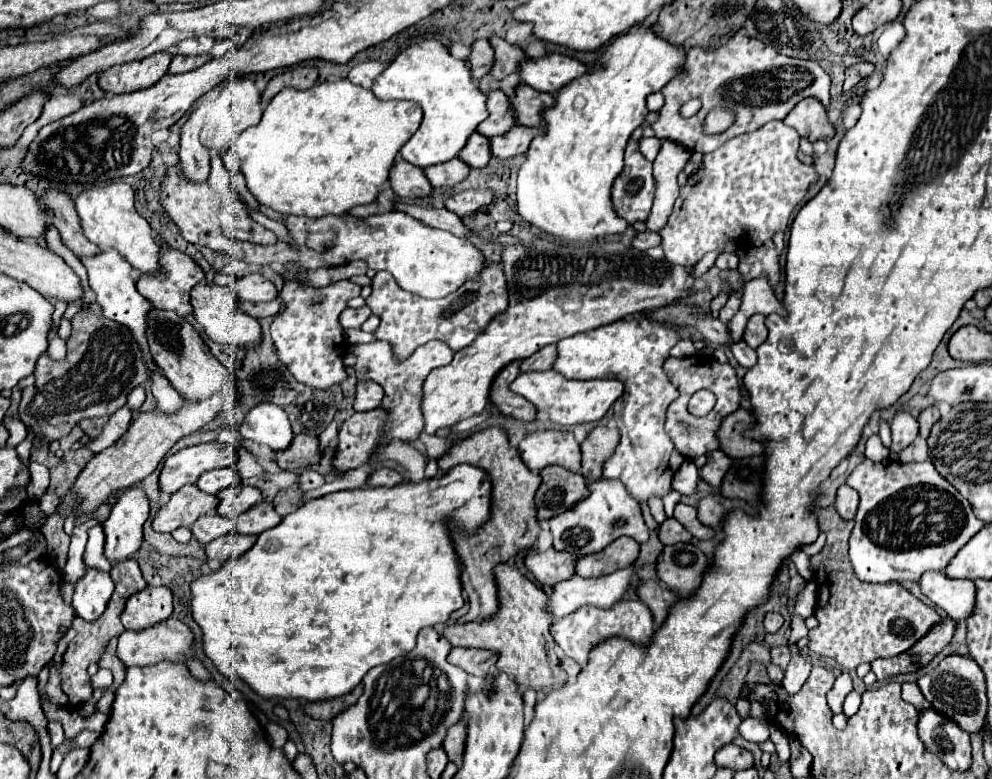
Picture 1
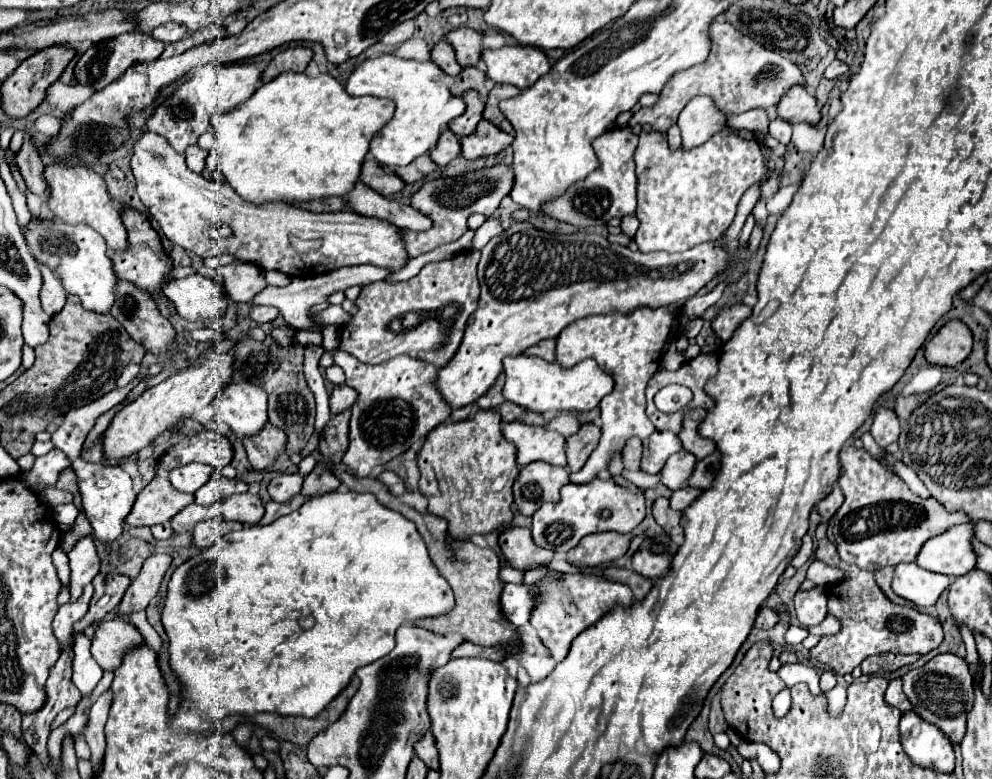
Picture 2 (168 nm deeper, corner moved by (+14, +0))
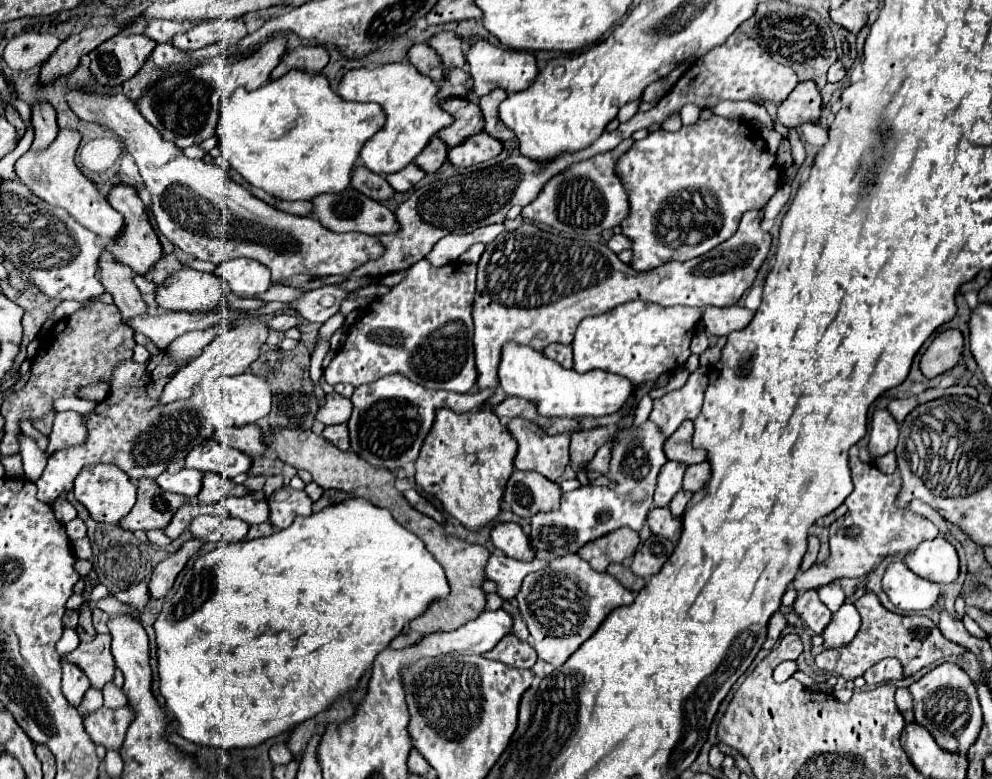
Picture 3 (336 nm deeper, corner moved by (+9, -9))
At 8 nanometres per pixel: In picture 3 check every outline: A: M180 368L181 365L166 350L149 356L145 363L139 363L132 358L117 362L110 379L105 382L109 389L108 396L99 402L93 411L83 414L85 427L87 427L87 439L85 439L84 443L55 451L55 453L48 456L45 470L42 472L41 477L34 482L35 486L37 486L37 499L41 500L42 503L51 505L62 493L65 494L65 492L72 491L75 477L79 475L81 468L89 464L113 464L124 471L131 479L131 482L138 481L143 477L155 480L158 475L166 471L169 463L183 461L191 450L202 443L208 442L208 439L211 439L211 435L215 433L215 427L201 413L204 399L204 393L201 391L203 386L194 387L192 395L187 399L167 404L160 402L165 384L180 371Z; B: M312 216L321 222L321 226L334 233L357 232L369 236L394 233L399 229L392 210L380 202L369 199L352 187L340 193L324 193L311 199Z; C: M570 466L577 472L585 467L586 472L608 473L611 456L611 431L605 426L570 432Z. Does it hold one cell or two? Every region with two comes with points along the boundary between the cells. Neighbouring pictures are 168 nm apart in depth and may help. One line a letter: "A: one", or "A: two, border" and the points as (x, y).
A: one
B: one
C: two, border (609, 442), (607, 441), (603, 444), (585, 466)

